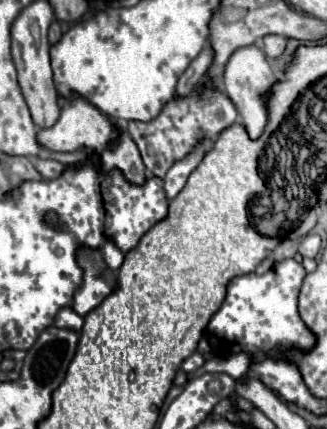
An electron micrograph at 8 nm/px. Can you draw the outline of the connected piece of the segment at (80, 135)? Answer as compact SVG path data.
M57 94L57 104L61 108L59 120L51 128L41 128L37 134L37 142L43 148L53 150L53 152L73 152L77 148L85 148L89 156L91 154L99 156L105 150L105 146L109 146L113 138L117 138L119 128L103 112L99 112L91 102L87 102L79 94L71 94L69 98L63 98Z

